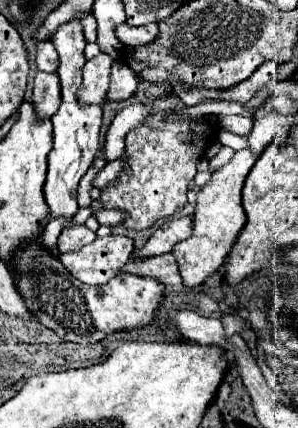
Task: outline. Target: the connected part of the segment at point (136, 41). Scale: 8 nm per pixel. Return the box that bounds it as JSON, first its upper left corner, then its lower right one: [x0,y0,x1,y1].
[116,23,160,47]

